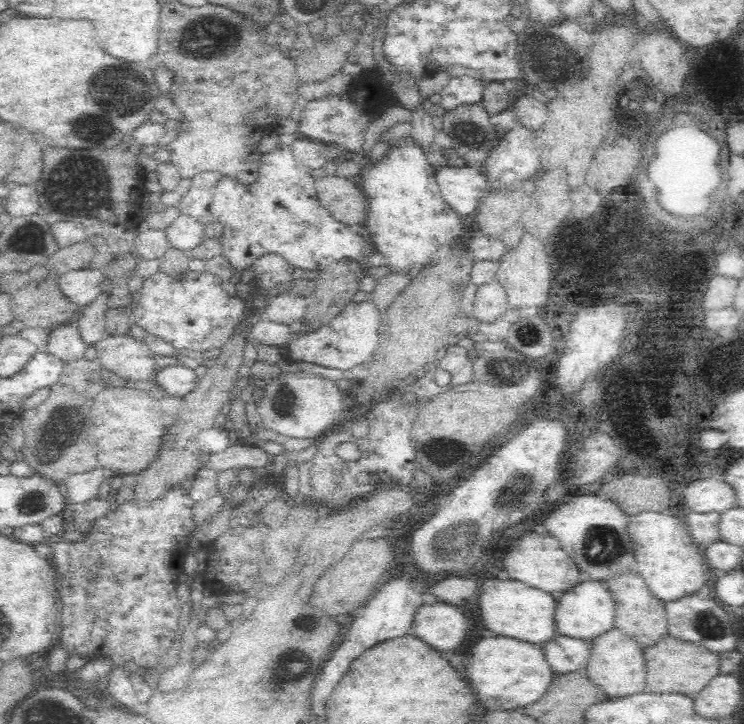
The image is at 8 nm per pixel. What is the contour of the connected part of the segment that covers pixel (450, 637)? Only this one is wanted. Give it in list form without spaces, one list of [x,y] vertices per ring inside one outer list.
[[[446,603],[418,606],[410,624],[409,634],[438,652],[454,650],[466,636],[466,612]]]

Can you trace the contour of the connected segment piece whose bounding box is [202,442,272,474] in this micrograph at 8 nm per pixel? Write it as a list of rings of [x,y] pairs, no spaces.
[[[251,443],[243,446],[230,446],[210,456],[210,461],[202,469],[210,469],[216,474],[222,470],[239,470],[242,468],[262,468],[272,462],[272,456]]]

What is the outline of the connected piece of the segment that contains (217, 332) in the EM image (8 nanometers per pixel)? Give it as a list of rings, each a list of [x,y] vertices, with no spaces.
[[[214,268],[197,273],[188,271],[181,281],[166,276],[162,271],[145,279],[132,318],[148,333],[164,340],[164,349],[193,349],[203,351],[221,348],[240,326],[247,308],[246,301],[232,297],[220,287],[221,280]]]

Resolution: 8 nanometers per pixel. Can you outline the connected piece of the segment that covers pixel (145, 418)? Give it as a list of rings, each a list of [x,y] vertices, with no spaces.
[[[108,388],[94,398],[92,410],[94,450],[98,464],[110,468],[114,474],[136,474],[156,460],[162,438],[164,422],[160,418],[158,402],[144,390],[136,388]]]

